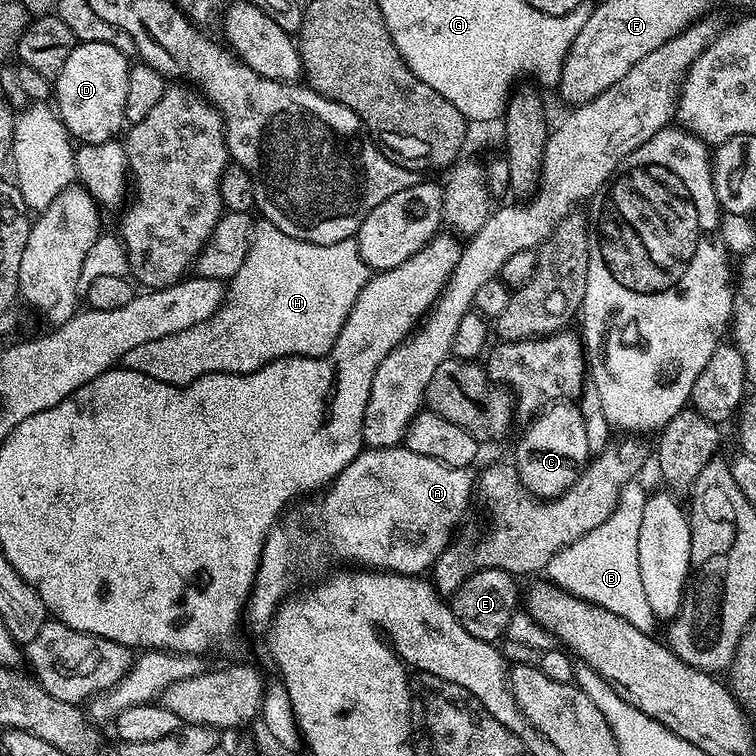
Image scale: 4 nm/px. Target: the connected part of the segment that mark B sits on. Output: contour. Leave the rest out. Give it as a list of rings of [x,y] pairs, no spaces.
[[[633,482],[626,489],[626,530],[613,530],[611,523],[604,524],[602,528],[568,544],[562,551],[556,551],[544,570],[547,579],[565,592],[625,617],[632,626],[650,634],[656,630],[658,621],[643,591],[638,561],[638,533],[648,496],[638,485]]]

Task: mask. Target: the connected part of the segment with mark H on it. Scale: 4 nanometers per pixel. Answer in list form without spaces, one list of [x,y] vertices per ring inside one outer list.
[[[261,219],[255,225],[252,245],[248,248],[238,274],[232,276],[226,299],[219,310],[208,320],[178,334],[134,346],[134,350],[125,354],[123,363],[142,374],[150,374],[150,378],[158,378],[158,382],[183,386],[200,376],[215,372],[229,372],[239,376],[257,372],[262,366],[283,356],[322,357],[334,346],[369,275],[368,263],[362,258],[355,239],[333,244],[311,244],[290,238],[290,234],[282,234],[278,226]]]

